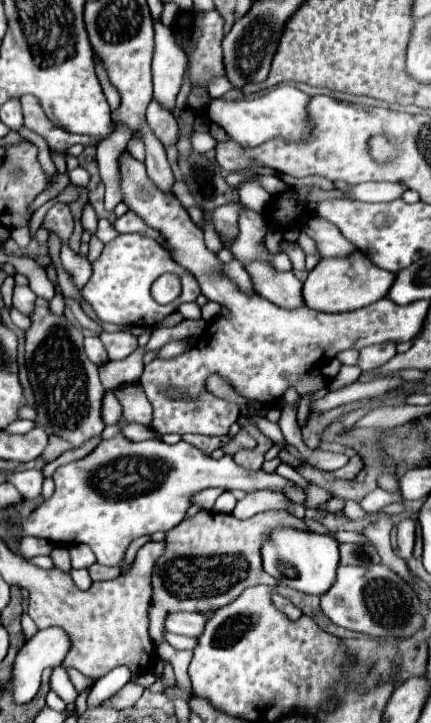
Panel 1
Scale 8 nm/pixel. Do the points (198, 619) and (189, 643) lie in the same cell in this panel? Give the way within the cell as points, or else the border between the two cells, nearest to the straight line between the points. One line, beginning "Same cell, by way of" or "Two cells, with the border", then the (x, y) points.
Two cells, with the border (166, 631), (172, 632), (176, 635), (198, 638)

